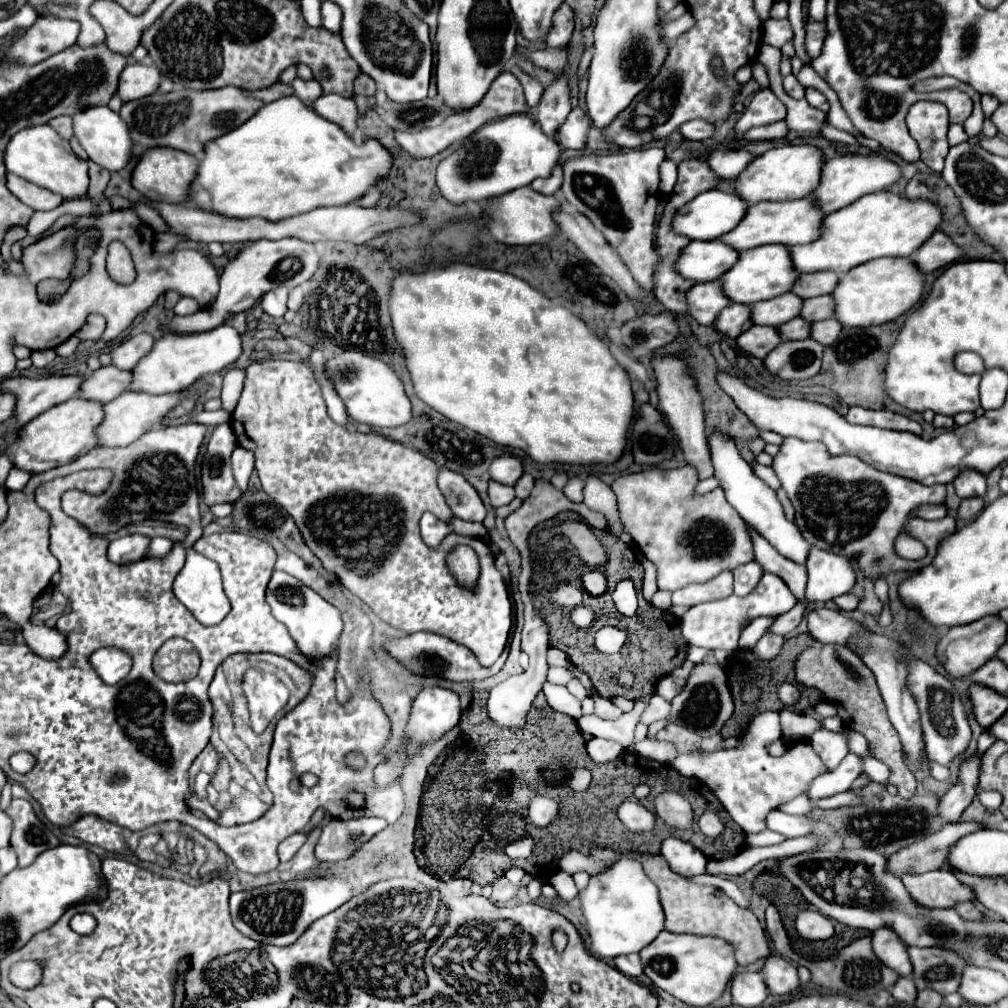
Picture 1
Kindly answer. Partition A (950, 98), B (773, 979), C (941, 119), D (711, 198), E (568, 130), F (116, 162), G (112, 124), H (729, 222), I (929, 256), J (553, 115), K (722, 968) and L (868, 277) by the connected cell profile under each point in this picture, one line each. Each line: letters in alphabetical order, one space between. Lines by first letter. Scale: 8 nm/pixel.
A
B
C
D H
E
F G
I
J
K
L

